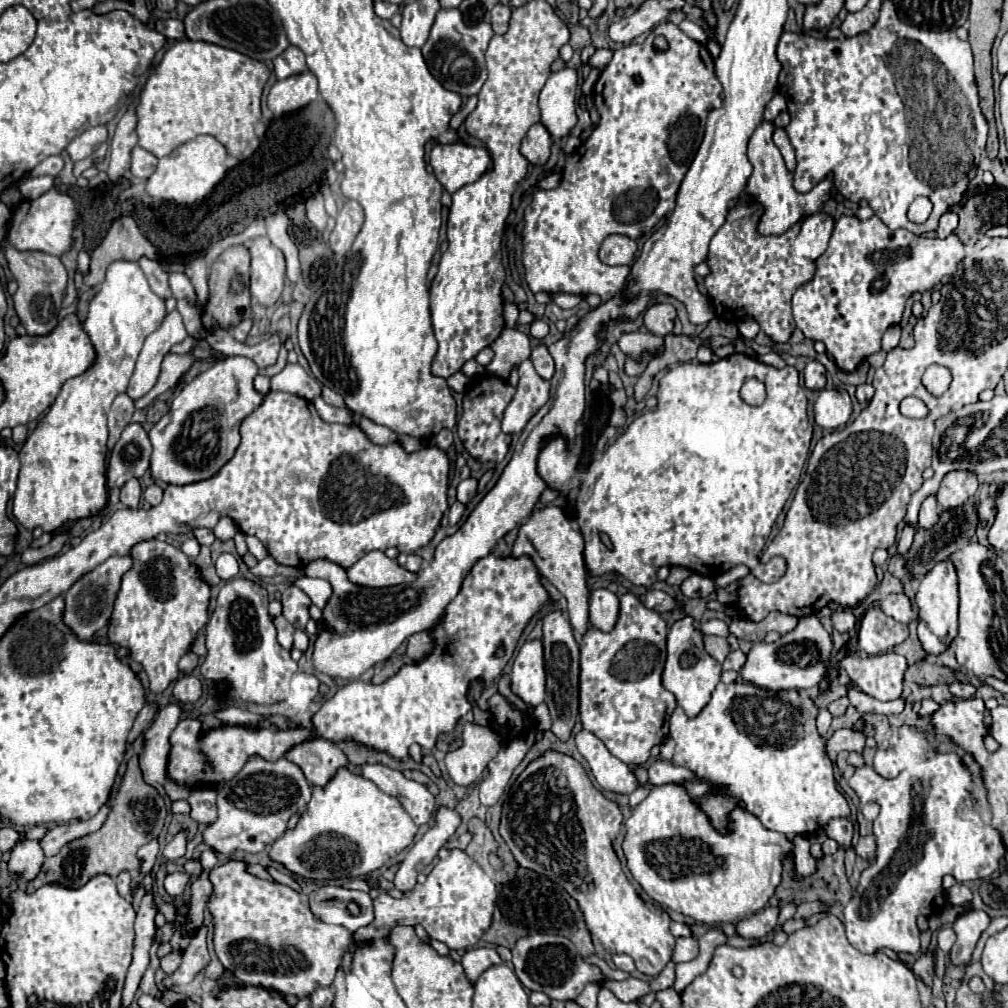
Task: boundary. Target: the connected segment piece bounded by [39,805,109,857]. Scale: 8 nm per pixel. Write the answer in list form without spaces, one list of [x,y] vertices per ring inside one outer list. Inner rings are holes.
[[[105,805],[101,809],[101,813],[97,813],[93,819],[87,819],[87,821],[73,821],[73,823],[67,823],[67,825],[59,825],[59,827],[53,827],[45,833],[45,837],[39,841],[41,843],[41,849],[45,853],[45,857],[53,857],[61,851],[63,845],[87,835],[87,833],[93,833],[97,831],[105,819],[107,819],[107,813],[109,813],[109,807]]]

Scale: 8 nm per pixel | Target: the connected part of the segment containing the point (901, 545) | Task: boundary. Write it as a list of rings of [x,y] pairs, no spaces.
[[[905,523],[903,531],[901,531],[901,539],[899,539],[899,543],[897,543],[897,553],[905,555],[905,553],[909,551],[909,547],[911,547],[911,543],[913,543],[913,535],[915,535],[915,531],[917,531],[917,529],[915,529],[913,525]]]

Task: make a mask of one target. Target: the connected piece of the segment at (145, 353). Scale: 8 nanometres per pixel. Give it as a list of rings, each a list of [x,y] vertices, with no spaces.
[[[179,311],[167,313],[163,319],[163,325],[145,339],[145,345],[139,353],[139,359],[127,389],[127,395],[131,399],[139,399],[153,389],[161,373],[163,357],[171,351],[175,343],[181,343],[185,337],[187,337],[187,331],[185,331],[181,313]]]

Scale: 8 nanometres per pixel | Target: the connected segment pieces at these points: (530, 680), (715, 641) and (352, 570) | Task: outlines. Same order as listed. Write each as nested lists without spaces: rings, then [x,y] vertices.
[[[527,641],[519,649],[511,671],[511,691],[529,707],[537,707],[545,699],[545,663],[541,641]]]
[[[705,635],[705,649],[719,663],[723,663],[725,657],[729,655],[729,651],[731,651],[731,647],[729,647],[725,637],[713,637],[713,635]]]
[[[371,551],[347,569],[349,581],[365,587],[393,587],[413,583],[417,573],[409,573],[395,559],[389,559],[383,551]]]

